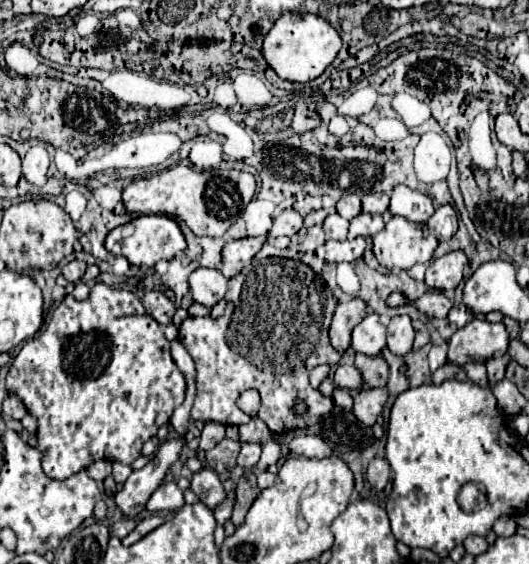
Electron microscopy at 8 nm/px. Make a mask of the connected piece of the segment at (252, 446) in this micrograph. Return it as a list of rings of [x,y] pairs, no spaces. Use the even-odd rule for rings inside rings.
[[[243,443],[239,459],[237,459],[237,465],[241,465],[243,469],[253,469],[257,465],[259,457],[261,457],[261,445],[257,445],[257,443]]]

